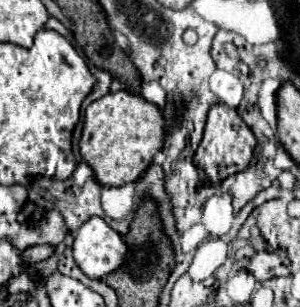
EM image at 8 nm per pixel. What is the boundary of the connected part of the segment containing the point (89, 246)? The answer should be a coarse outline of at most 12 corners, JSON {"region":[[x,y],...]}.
{"region":[[89,218],[75,236],[73,256],[103,280],[121,266],[123,236],[103,218]]}

